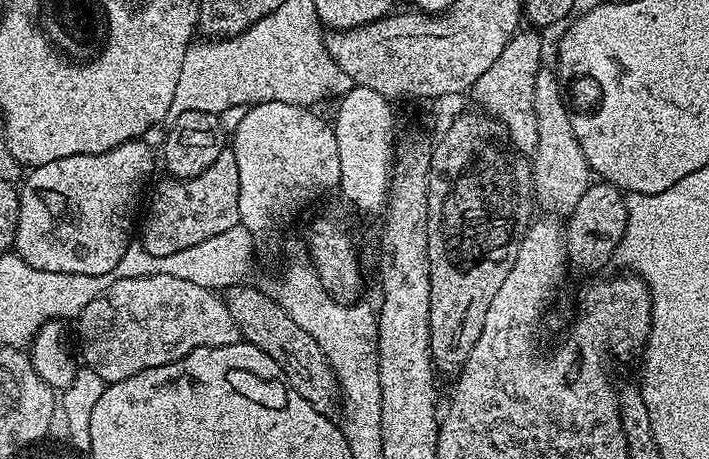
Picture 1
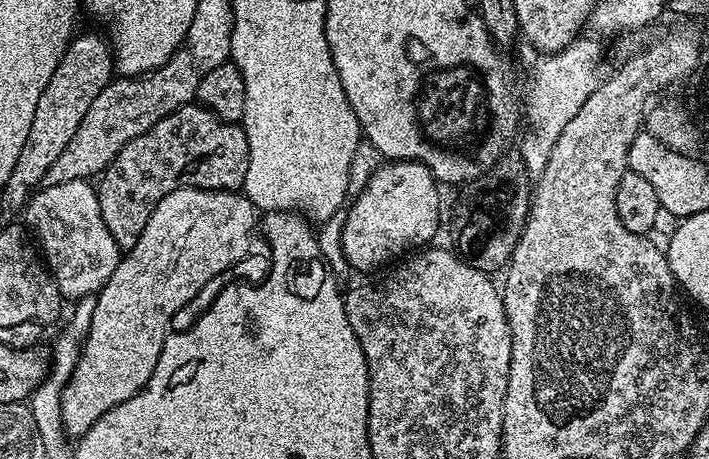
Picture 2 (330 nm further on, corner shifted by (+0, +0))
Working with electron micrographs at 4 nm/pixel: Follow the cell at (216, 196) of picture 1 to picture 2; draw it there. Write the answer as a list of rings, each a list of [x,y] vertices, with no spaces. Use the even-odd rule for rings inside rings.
[[[193,102],[174,110],[174,114],[166,114],[158,126],[150,126],[146,134],[138,134],[134,142],[126,142],[122,150],[104,169],[98,180],[96,197],[102,210],[102,222],[106,222],[106,230],[110,230],[110,238],[121,250],[133,248],[146,230],[146,222],[150,222],[150,214],[154,214],[154,206],[179,188],[205,188],[206,190],[222,190],[235,192],[243,189],[246,170],[248,169],[248,143],[246,134],[240,124],[231,124],[218,118],[209,108],[199,102]]]

